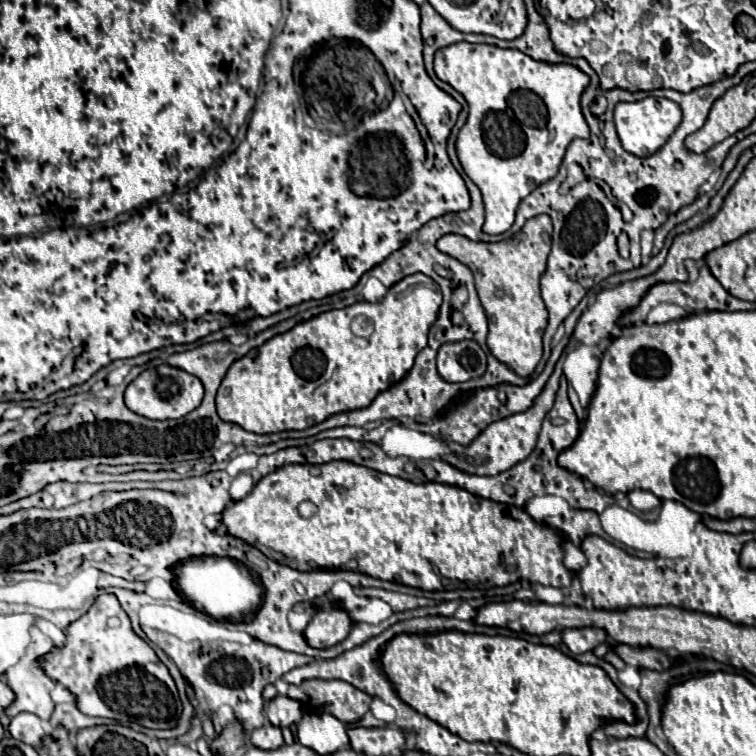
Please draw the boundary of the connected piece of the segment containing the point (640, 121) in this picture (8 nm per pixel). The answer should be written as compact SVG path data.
M646 97L636 103L618 103L614 109L614 123L622 147L636 157L650 157L652 153L656 153L672 137L680 121L682 121L680 107L674 101L662 97Z

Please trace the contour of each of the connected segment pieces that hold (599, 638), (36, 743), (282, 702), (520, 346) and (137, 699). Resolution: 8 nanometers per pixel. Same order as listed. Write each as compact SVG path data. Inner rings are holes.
M564 629L562 631L562 641L576 655L594 651L606 639L608 633L604 633L604 629Z
M18 713L10 723L10 735L34 749L40 749L40 741L44 741L42 719L32 713Z
M276 697L266 705L268 721L280 729L296 725L302 715L304 715L302 705L290 697Z
M548 215L530 219L520 233L500 243L476 243L462 235L444 235L436 247L470 267L478 297L488 315L488 349L516 375L530 377L542 359L542 333L548 313L540 297L540 277L546 269L546 259L552 247L552 221ZM494 289L504 289L504 297L496 297Z
M100 595L90 607L90 611L66 629L66 635L68 635L68 643L44 655L40 663L48 677L62 683L68 691L76 695L76 703L82 713L90 717L112 719L118 723L130 723L146 717L152 721L166 721L168 727L176 725L182 709L176 683L168 673L168 669L162 665L162 661L156 657L156 653L150 649L150 645L132 631L130 619L114 595Z

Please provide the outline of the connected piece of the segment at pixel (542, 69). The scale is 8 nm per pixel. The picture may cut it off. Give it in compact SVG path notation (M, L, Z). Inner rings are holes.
M456 43L448 45L434 55L434 71L438 79L452 85L468 103L470 115L466 125L460 129L456 151L466 175L482 191L486 207L484 233L500 235L506 233L516 217L516 209L536 185L556 177L564 153L572 139L588 139L588 125L580 109L580 97L586 91L590 79L576 67L570 65L550 65L544 61L534 61L516 49L500 49L494 45L472 45Z

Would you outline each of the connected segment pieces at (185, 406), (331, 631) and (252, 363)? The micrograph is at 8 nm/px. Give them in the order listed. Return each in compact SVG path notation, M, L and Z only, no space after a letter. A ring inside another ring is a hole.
M160 365L156 369L144 371L138 379L134 379L126 387L126 395L124 395L128 409L132 409L134 413L140 413L142 417L156 419L156 421L180 419L180 417L188 415L192 409L196 409L200 405L202 397L204 397L204 387L202 387L200 379L182 369L170 367L170 365Z
M342 609L318 611L308 627L304 629L304 639L312 649L328 649L340 643L352 627L352 621Z
M416 273L390 287L380 303L354 303L344 309L326 311L306 323L296 325L288 333L276 335L262 347L252 349L228 369L216 395L220 419L226 423L236 423L250 433L264 435L308 429L336 413L368 407L378 393L390 389L396 385L396 381L402 381L408 369L412 369L416 353L420 353L420 349L424 349L428 343L428 329L432 327L432 321L436 321L440 305L440 287L430 277ZM356 315L366 315L374 321L374 333L370 341L352 335L350 323Z

